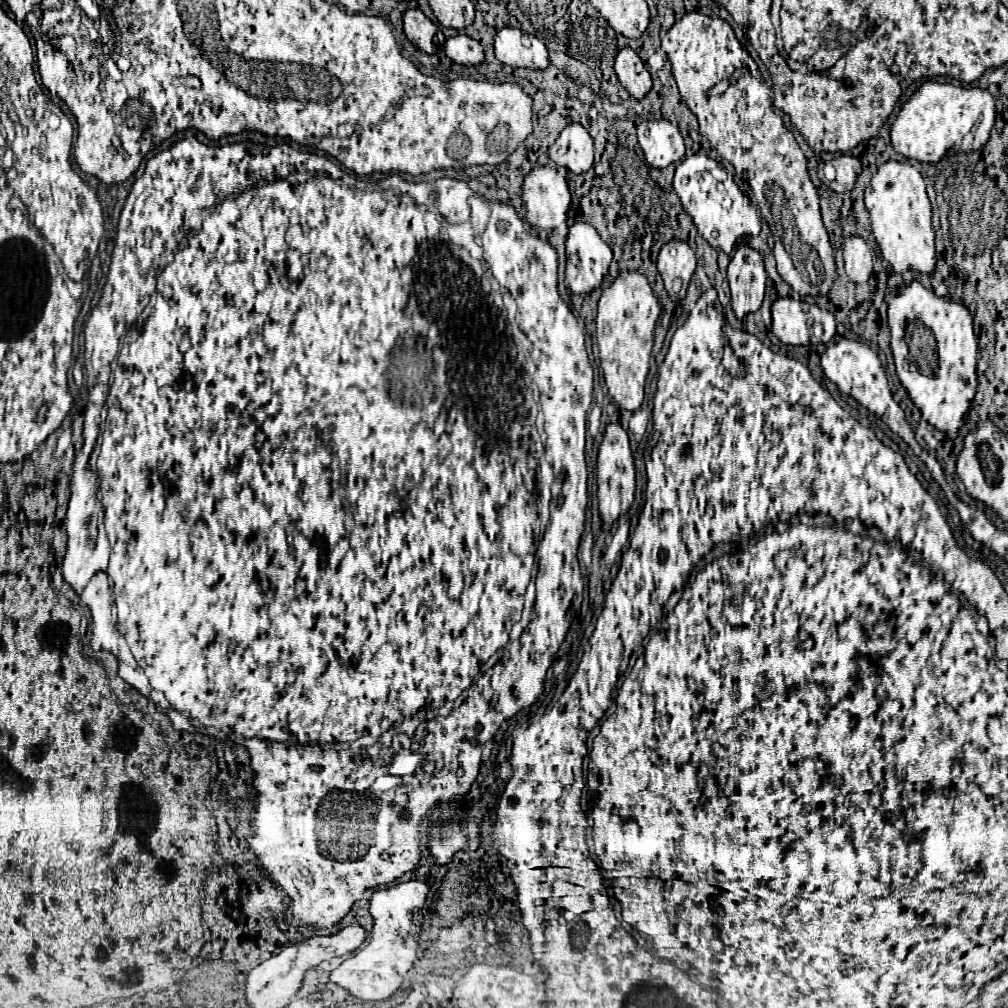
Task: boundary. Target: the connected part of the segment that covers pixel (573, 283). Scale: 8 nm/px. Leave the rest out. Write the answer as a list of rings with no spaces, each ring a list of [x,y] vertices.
[[[575,221],[569,227],[565,253],[565,285],[571,293],[589,293],[599,287],[613,259],[609,245],[599,237],[595,227],[583,221]]]

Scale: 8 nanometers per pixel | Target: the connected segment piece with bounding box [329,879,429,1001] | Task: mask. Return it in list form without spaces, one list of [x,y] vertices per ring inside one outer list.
[[[425,879],[399,883],[389,889],[377,889],[371,897],[369,913],[373,917],[373,931],[371,941],[367,947],[361,949],[361,953],[355,953],[353,957],[345,959],[333,973],[331,981],[345,987],[351,995],[363,999],[363,1001],[379,1001],[391,997],[405,973],[411,969],[415,961],[417,951],[417,939],[421,933],[421,921],[423,921],[423,903],[427,897],[429,885]]]

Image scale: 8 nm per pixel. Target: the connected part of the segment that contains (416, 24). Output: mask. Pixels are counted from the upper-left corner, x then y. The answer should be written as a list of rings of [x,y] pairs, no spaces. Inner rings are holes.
[[[407,9],[403,13],[403,31],[407,39],[425,53],[437,51],[437,47],[433,45],[433,37],[439,37],[439,41],[443,41],[437,25],[433,25],[431,19],[425,17],[419,9]]]

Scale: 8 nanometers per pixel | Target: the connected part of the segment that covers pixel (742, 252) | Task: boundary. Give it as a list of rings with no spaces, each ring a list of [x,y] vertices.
[[[739,245],[727,267],[727,279],[737,319],[755,313],[763,303],[767,281],[761,253],[749,245]]]

